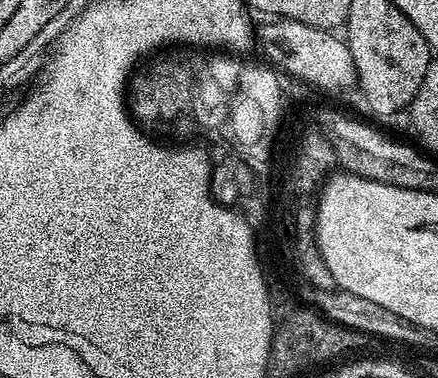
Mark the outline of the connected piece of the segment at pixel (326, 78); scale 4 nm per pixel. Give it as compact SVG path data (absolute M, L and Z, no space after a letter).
M283 19L269 20L269 25L259 26L258 29L258 45L264 48L264 53L269 62L277 69L290 76L296 77L298 80L304 80L311 87L320 89L344 89L347 85L355 86L357 84L356 68L354 67L354 59L348 50L347 40L343 36L337 35L335 32L319 29L313 25L307 25L301 21L285 21Z

